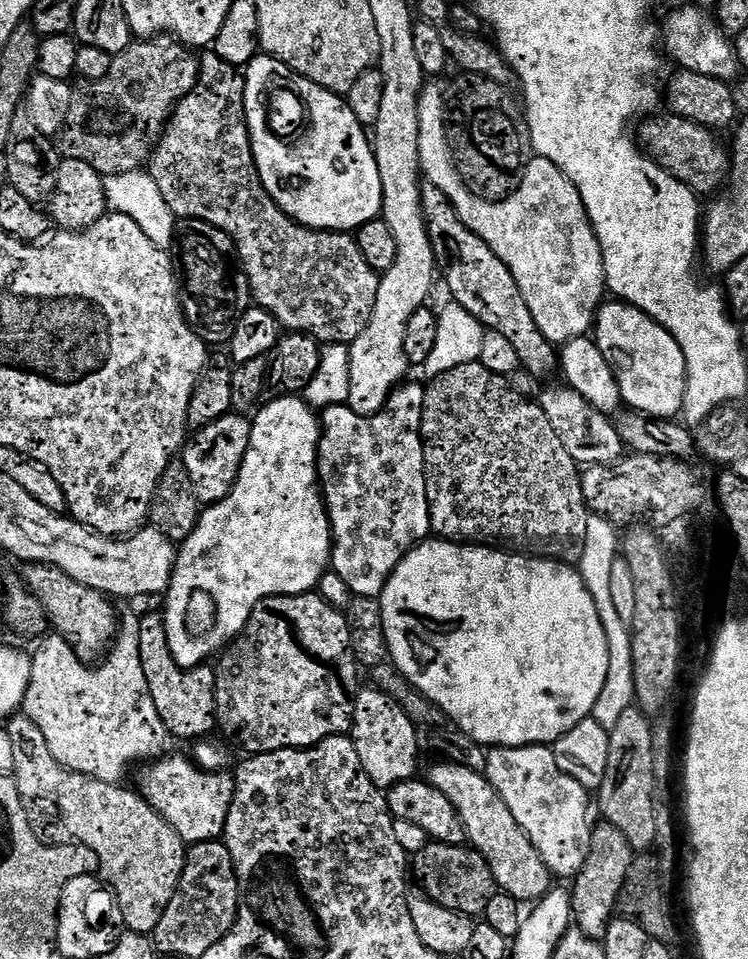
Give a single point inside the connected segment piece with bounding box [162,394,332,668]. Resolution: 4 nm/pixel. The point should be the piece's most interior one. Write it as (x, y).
(270, 537)

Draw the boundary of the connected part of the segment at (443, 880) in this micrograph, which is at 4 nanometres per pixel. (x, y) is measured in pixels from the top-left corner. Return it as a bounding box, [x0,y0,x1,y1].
[414,843,498,913]

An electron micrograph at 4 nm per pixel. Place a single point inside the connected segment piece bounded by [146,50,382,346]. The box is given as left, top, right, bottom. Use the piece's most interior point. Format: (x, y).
(315, 282)

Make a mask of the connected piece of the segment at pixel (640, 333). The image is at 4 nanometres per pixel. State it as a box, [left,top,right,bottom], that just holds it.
[594,302,688,420]

